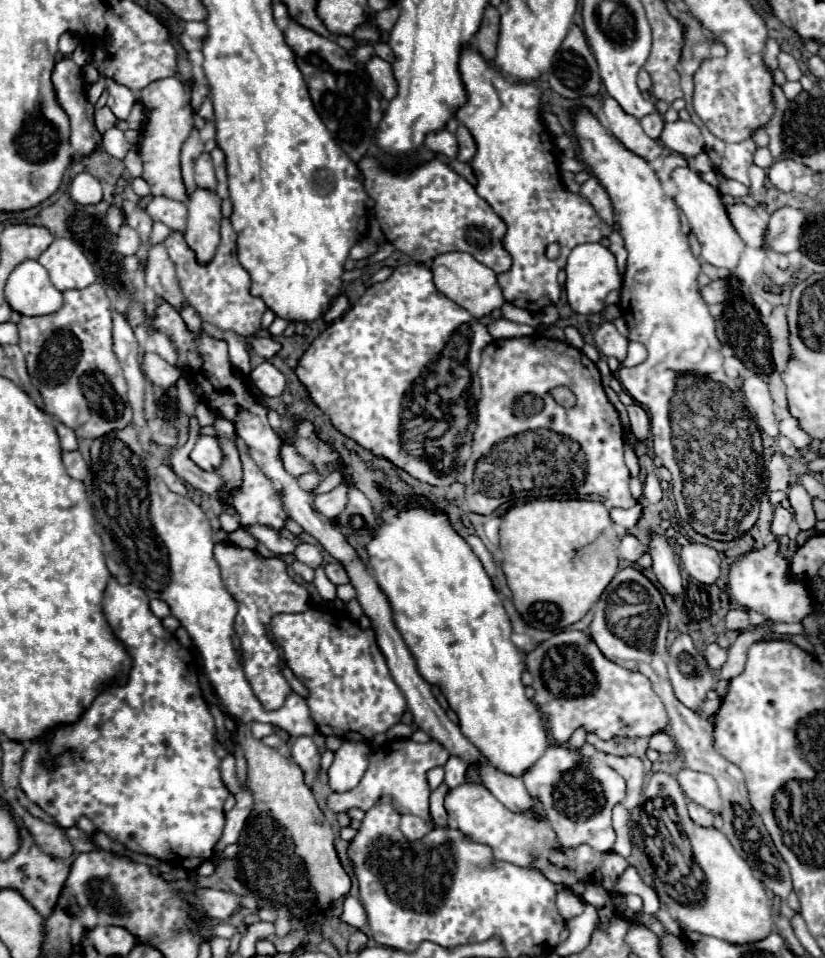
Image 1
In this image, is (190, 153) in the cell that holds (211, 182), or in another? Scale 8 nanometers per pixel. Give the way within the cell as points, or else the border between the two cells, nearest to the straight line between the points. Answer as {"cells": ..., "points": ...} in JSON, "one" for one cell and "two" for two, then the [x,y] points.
{"cells":"two","points":[[197,187],[197,184],[194,180],[194,164],[197,160],[197,157],[200,157],[201,153],[205,152]]}

